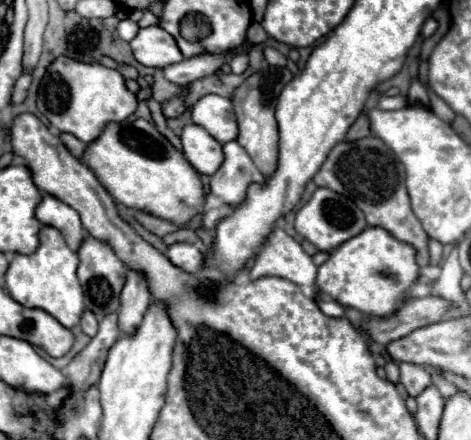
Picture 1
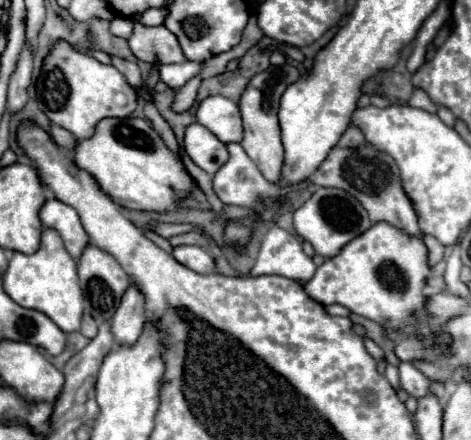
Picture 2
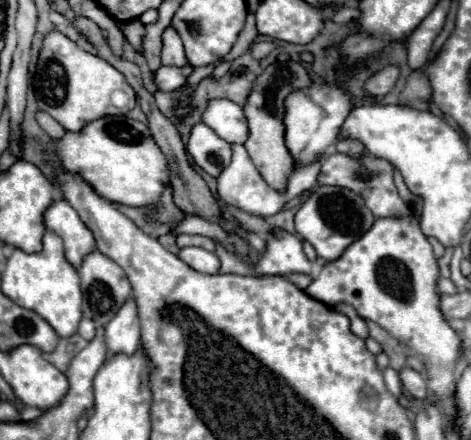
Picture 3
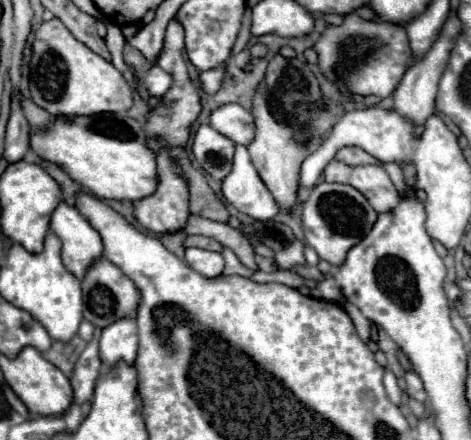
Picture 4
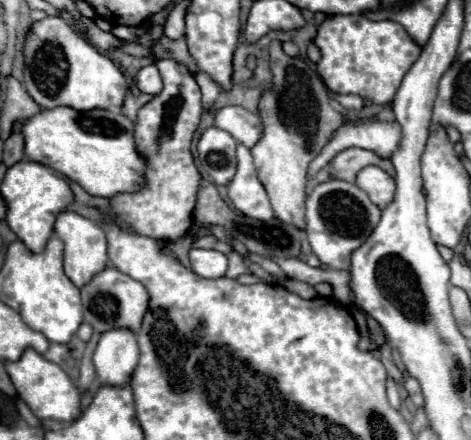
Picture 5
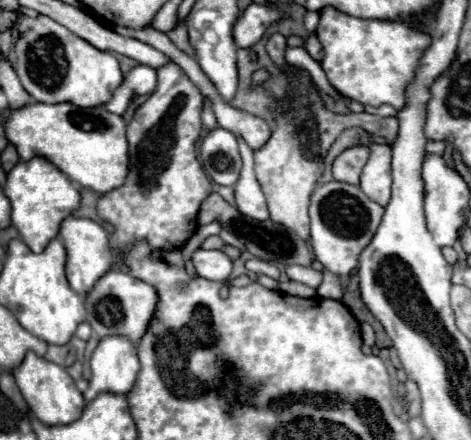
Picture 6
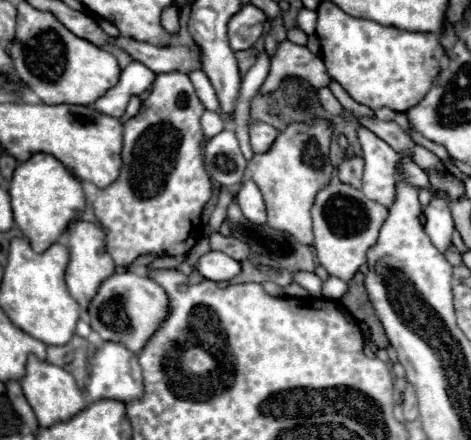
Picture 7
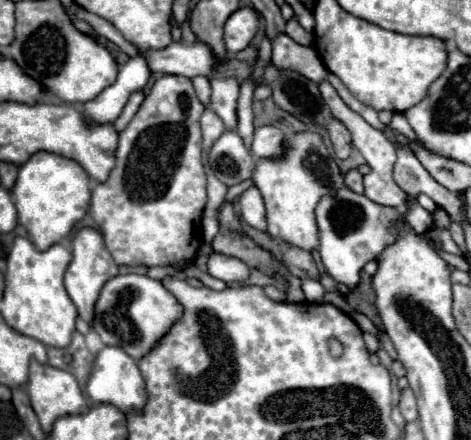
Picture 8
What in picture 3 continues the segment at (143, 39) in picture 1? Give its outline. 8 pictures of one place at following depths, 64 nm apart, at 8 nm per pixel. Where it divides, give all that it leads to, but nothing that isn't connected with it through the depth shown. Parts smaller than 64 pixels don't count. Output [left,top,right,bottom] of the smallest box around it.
[122,20,188,66]

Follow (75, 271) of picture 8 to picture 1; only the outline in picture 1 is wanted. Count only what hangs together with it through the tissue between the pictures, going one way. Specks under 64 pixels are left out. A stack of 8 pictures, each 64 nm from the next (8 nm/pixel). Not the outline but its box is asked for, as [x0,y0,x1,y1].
[36,196,84,252]

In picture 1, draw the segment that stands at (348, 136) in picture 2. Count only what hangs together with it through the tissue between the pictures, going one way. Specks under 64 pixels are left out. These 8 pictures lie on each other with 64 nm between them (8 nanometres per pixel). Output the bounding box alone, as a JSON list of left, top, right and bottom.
[346,116,370,142]

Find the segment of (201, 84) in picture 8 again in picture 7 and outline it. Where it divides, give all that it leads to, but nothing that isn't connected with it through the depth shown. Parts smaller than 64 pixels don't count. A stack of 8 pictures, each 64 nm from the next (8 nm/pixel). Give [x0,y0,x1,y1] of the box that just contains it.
[188,70,222,114]

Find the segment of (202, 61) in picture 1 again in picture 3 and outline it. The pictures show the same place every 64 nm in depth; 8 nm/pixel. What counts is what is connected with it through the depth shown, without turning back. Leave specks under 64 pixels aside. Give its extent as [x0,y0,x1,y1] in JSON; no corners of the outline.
[154,66,192,92]

